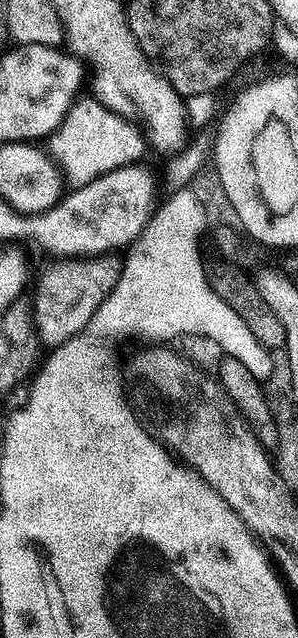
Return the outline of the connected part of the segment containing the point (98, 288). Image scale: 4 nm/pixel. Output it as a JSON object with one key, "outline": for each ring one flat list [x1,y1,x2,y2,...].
{"outline":[[108,254,84,259,63,259,50,264,42,273,37,288,31,292,31,298,37,336,46,348,56,349,68,339,77,339,88,327,99,305,103,305,103,301,111,293,115,281,119,281,122,260]]}

